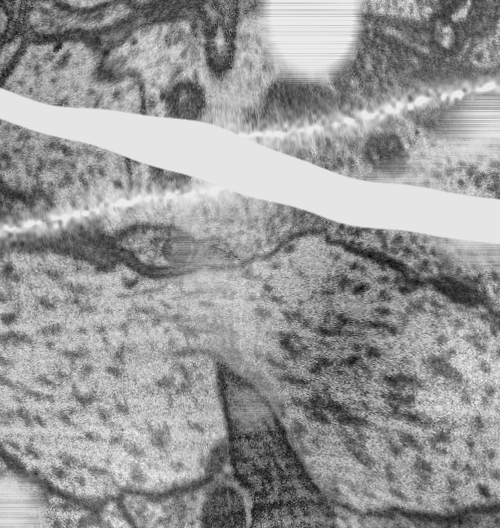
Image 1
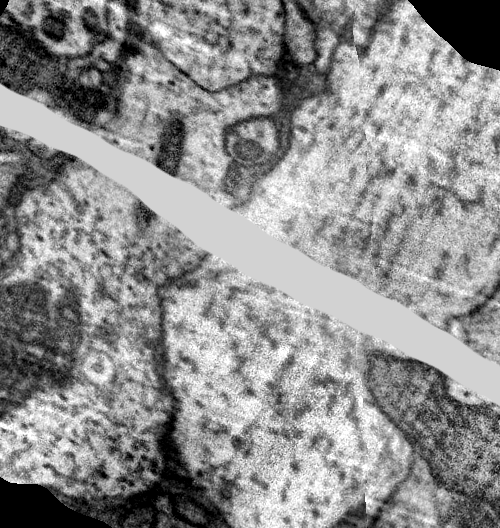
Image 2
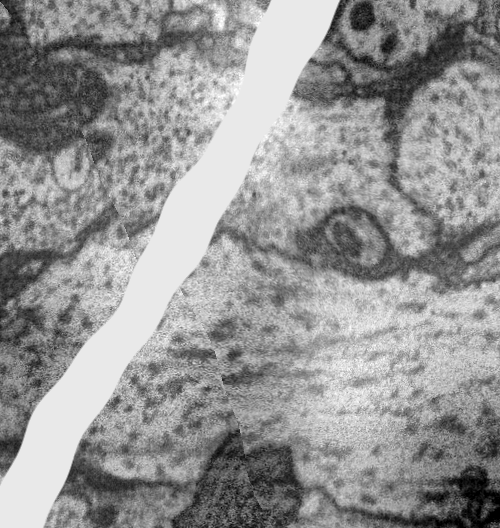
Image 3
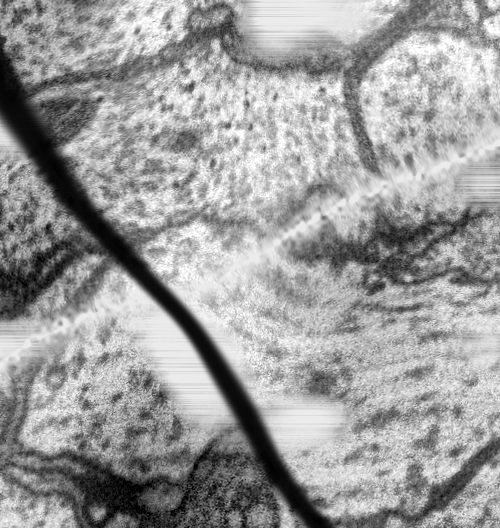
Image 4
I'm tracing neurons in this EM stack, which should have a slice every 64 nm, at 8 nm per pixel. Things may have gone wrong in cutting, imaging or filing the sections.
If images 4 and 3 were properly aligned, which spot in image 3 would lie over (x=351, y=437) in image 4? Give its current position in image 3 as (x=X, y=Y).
(x=411, y=440)

